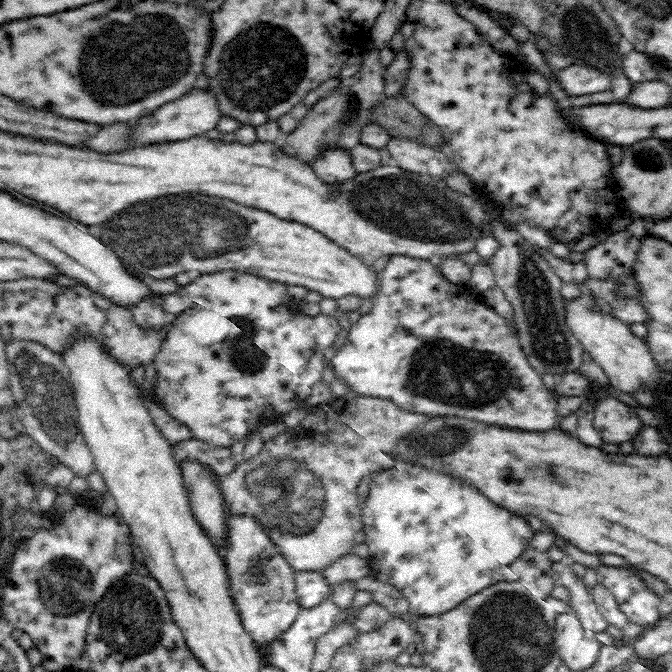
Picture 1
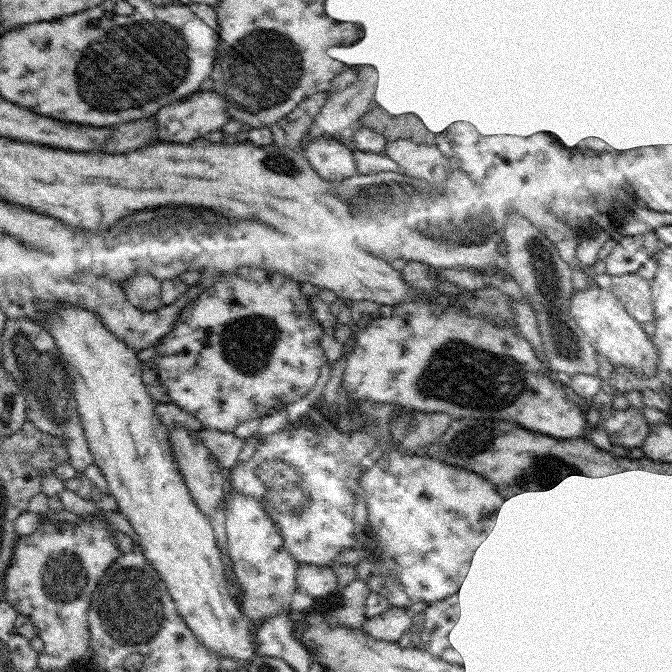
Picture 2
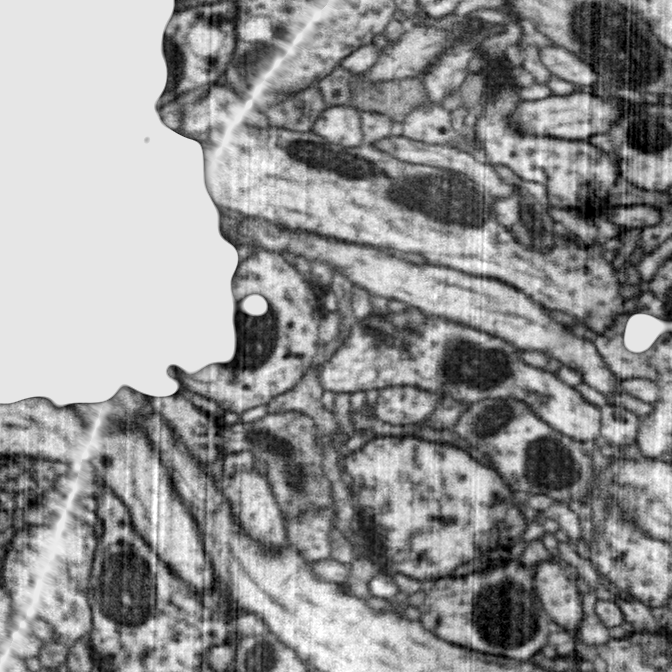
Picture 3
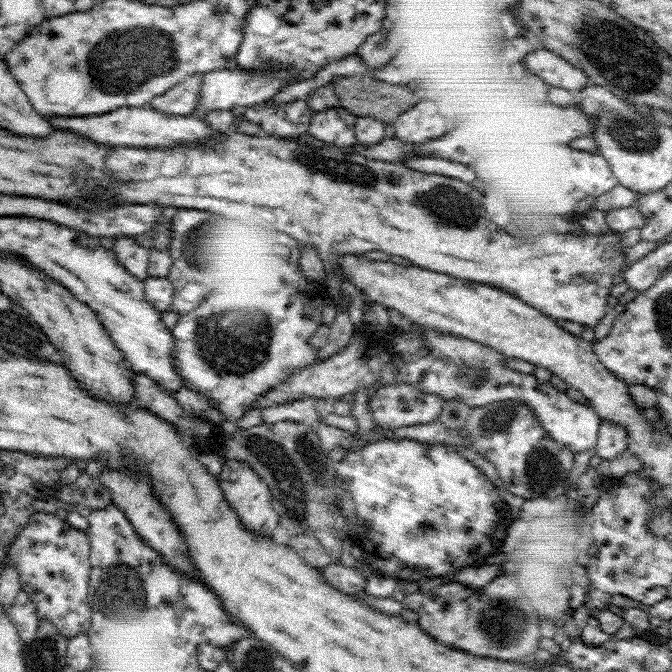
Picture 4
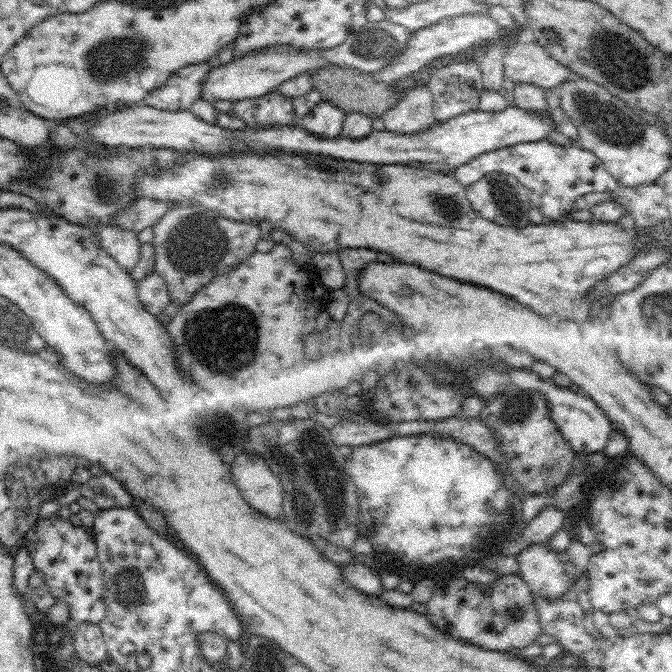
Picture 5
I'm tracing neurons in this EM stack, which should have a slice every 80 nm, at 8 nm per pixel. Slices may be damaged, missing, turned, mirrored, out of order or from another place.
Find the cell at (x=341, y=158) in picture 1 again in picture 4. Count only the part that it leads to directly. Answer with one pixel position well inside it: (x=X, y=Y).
(x=337, y=126)

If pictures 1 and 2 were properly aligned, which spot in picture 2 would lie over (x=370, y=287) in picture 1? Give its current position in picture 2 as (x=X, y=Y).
(x=387, y=291)

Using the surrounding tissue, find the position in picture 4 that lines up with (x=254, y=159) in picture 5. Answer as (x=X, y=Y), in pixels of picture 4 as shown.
(x=263, y=158)

